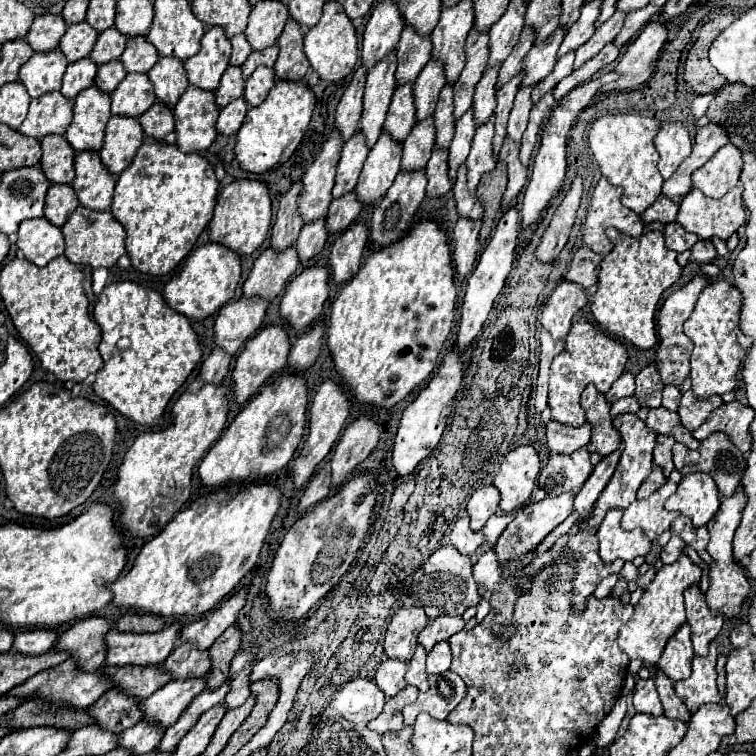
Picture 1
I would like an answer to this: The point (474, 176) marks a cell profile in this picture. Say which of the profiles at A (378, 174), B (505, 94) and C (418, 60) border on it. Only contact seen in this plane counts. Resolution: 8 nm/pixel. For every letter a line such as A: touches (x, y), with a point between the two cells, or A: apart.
A: apart
B: touches (493, 136)
C: apart

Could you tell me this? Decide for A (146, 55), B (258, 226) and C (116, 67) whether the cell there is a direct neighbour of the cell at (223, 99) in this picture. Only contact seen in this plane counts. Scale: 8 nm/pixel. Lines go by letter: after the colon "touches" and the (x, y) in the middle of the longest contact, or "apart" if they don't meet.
A: apart
B: apart
C: apart

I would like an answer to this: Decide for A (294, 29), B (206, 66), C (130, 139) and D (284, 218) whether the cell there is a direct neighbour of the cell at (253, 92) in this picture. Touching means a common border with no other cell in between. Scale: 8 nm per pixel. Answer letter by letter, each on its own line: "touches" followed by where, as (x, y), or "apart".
A: touches (274, 73)
B: apart
C: apart
D: apart

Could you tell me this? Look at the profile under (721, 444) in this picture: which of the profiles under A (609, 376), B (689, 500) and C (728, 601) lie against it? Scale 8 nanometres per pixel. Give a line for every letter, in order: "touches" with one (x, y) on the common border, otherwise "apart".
A: apart
B: touches (709, 476)
C: touches (733, 493)

